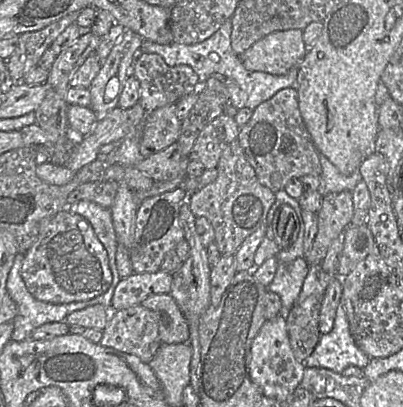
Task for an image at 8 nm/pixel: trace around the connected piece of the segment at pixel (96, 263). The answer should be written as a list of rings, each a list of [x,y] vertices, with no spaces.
[[[67,208],[43,220],[37,239],[24,256],[21,276],[35,298],[54,304],[93,299],[104,294],[113,281],[107,251],[94,228]]]

